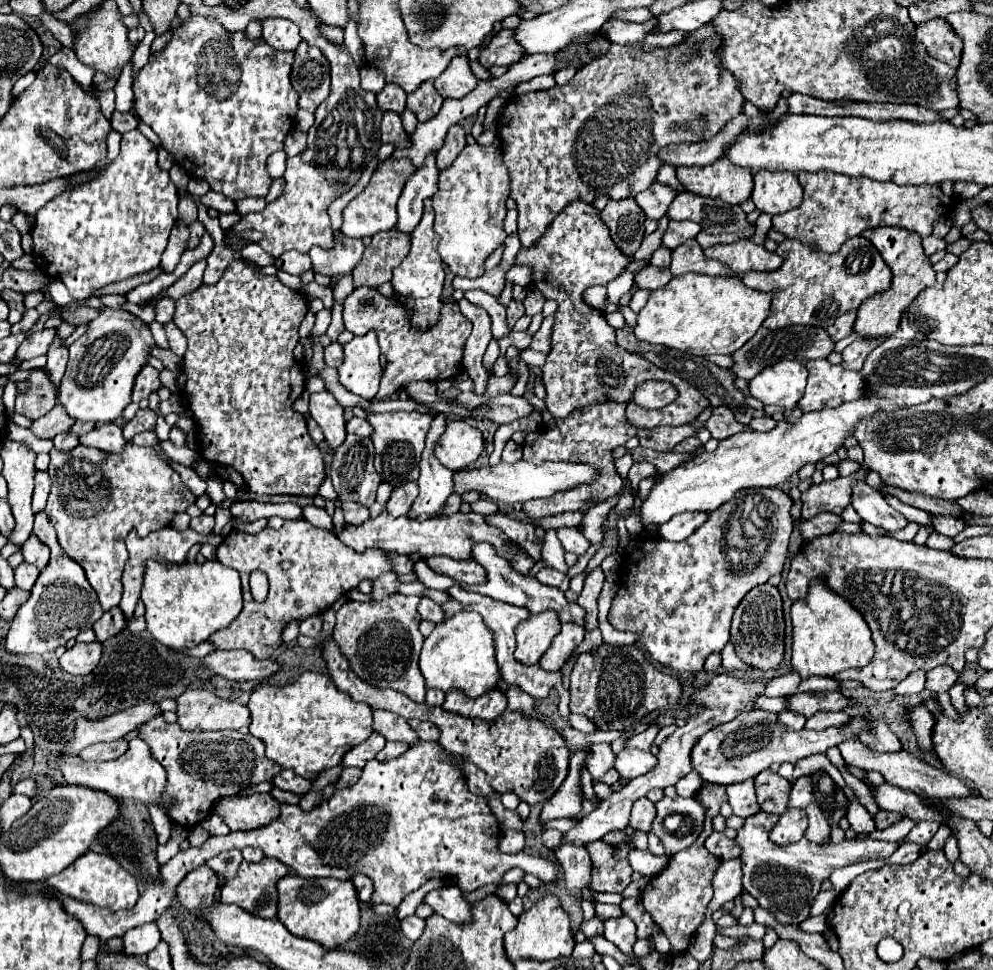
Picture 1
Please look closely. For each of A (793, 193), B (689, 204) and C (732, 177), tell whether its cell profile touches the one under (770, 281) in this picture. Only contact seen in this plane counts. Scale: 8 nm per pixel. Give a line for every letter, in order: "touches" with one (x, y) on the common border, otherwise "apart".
A: apart
B: apart
C: apart

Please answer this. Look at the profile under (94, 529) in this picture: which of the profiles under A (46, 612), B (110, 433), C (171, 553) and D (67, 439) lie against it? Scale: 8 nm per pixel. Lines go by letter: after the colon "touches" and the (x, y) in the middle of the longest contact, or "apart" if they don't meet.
A: touches (75, 561)
B: touches (102, 450)
C: touches (129, 553)
D: touches (64, 450)

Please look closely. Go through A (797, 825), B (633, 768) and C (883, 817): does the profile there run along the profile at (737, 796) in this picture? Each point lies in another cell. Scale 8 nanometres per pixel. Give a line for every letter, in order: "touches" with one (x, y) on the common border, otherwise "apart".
A: apart
B: apart
C: apart

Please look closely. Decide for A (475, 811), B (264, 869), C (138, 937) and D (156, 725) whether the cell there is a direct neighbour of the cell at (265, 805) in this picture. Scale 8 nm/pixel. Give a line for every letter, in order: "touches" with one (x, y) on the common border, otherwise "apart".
A: touches (262, 826)
B: apart
C: apart
D: touches (221, 798)

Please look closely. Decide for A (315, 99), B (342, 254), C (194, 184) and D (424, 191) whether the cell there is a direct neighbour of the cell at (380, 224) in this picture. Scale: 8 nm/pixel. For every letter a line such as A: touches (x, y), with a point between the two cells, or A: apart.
A: apart
B: touches (349, 236)
C: apart
D: touches (399, 197)

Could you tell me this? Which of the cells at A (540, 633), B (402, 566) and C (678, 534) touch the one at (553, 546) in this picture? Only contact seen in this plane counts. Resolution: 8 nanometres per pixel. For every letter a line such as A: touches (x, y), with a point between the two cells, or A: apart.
A: apart
B: apart
C: apart

